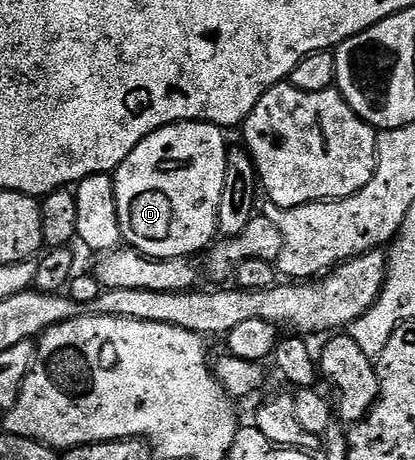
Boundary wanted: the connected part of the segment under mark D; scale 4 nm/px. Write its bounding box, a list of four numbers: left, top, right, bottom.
[113,121,229,259]

